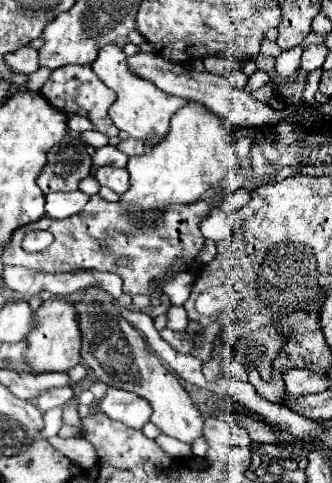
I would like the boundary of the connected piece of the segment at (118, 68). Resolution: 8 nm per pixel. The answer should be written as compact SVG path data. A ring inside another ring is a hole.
M105 45L101 51L99 51L99 57L95 59L95 63L91 65L93 71L97 73L97 77L117 93L117 99L115 103L111 105L109 109L109 117L111 121L121 129L125 131L129 137L133 139L139 139L147 145L157 145L167 133L169 133L169 121L171 117L183 107L189 103L189 99L183 99L183 97L173 97L173 95L167 95L163 91L159 91L153 83L133 75L125 63L125 53L121 51L121 47L117 45Z

